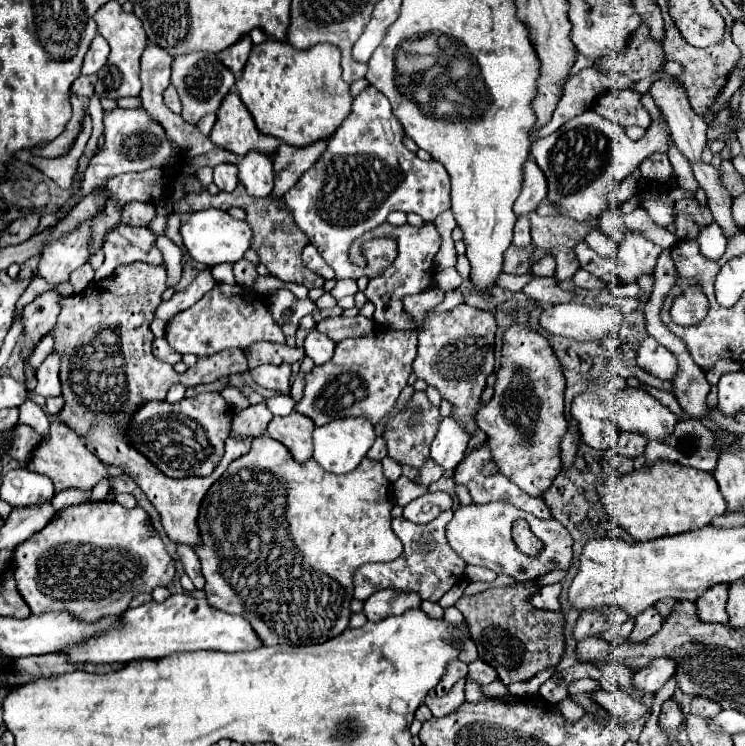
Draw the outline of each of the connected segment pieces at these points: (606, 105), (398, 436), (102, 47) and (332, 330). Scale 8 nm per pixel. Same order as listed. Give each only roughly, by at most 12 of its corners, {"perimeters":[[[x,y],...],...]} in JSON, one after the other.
{"perimeters":[[[608,91],[594,111],[618,123],[648,129],[652,123],[640,93]],[[414,392],[384,433],[388,455],[420,469],[438,429],[438,407]],[[96,35],[84,57],[84,75],[94,75],[104,67],[110,47]],[[328,317],[316,329],[334,343],[366,337],[374,321],[366,317]]]}

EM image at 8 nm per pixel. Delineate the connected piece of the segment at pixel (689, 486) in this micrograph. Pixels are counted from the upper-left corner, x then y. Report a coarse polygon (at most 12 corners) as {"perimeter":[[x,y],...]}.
{"perimeter":[[668,461],[600,481],[634,541],[728,509],[712,473]]}

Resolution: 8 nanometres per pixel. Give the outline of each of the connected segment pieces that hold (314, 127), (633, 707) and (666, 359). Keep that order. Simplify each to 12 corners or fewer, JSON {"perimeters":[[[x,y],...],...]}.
{"perimeters":[[[268,39],[236,81],[256,127],[292,147],[352,111],[340,49]],[[620,687],[596,691],[594,699],[618,723],[648,715],[640,699]],[[646,337],[636,363],[658,379],[672,379],[676,357]]]}

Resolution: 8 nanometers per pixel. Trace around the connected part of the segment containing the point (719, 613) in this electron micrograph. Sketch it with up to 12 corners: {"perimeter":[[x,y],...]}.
{"perimeter":[[716,585],[696,599],[698,619],[726,623],[728,585]]}

